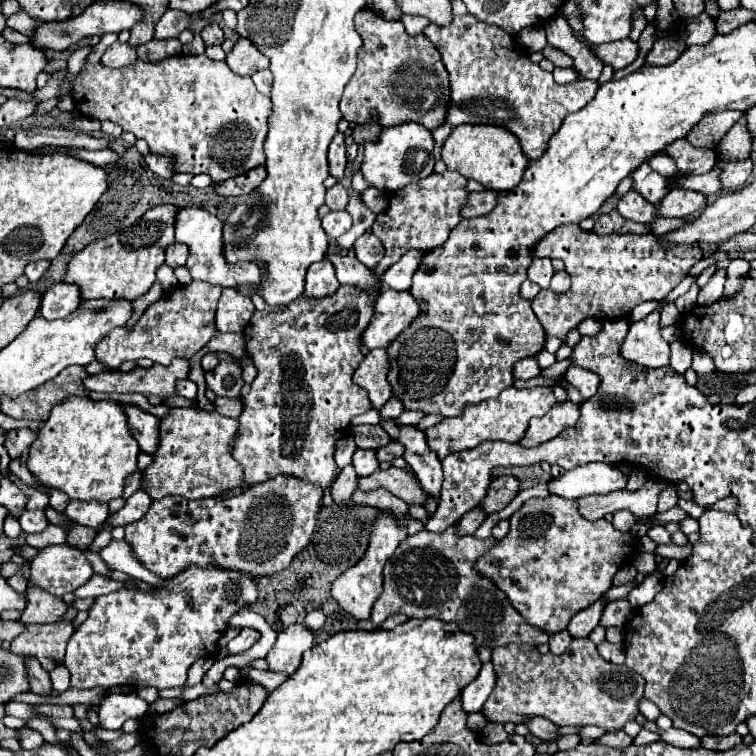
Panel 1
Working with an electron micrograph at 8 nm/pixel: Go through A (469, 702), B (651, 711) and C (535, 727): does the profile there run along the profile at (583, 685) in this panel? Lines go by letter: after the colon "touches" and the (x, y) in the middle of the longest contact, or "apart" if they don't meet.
A: touches (493, 687)
B: touches (637, 704)
C: touches (545, 718)

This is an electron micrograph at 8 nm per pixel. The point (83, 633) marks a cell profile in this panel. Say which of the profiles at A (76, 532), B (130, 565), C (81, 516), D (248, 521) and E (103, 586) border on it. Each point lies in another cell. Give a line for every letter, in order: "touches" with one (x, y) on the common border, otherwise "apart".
A: apart
B: touches (160, 587)
C: apart
D: touches (212, 567)
E: touches (115, 590)

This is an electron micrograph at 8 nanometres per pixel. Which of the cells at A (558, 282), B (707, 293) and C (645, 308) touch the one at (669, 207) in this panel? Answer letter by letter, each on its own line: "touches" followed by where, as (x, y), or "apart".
A: apart
B: apart
C: apart

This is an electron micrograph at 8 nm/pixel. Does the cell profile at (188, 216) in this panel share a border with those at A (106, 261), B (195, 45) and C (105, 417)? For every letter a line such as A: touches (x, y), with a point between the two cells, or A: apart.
A: touches (173, 225)
B: apart
C: apart

